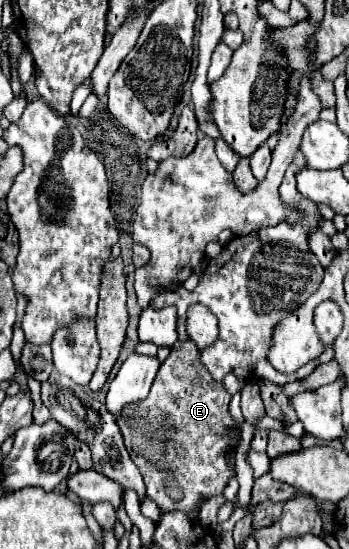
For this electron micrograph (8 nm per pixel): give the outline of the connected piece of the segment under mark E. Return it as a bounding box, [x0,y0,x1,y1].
[116,341,242,513]

